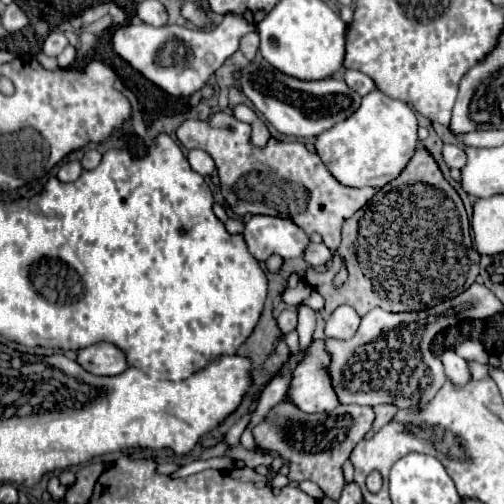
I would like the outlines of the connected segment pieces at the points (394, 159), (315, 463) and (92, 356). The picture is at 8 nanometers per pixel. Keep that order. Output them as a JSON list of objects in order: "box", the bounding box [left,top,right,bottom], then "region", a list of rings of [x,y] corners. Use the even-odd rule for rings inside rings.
[{"box":[315,91,417,189],"region":[[[379,91],[363,97],[361,107],[345,121],[335,123],[329,131],[315,137],[315,151],[329,173],[347,187],[381,189],[393,181],[409,163],[417,149],[417,117],[415,111],[397,99],[389,99]]]},{"box":[253,399,375,501],"region":[[[283,399],[263,417],[261,423],[253,427],[253,439],[261,449],[275,451],[291,463],[289,479],[293,481],[309,479],[317,483],[327,497],[337,501],[345,485],[341,465],[349,459],[351,449],[371,429],[373,419],[375,419],[375,413],[371,407],[339,405],[329,413],[309,415],[309,413],[303,413],[295,403]]]},{"box":[77,343,127,375],"region":[[[95,343],[77,353],[77,363],[93,375],[119,375],[127,369],[125,353],[113,343]]]}]

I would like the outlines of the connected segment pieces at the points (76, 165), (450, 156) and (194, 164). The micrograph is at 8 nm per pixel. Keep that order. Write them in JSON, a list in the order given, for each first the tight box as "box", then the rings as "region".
[{"box":[57,161,83,183],"region":[[[67,161],[67,163],[63,163],[63,165],[59,167],[57,177],[59,177],[59,181],[67,183],[67,181],[75,181],[75,179],[81,175],[81,171],[83,171],[81,161]]]},{"box":[441,145,467,169],"region":[[[443,145],[441,153],[443,153],[445,163],[447,163],[451,169],[461,169],[461,167],[465,165],[465,161],[467,161],[465,151],[463,151],[461,147],[457,147],[457,145]]]},{"box":[189,149,215,175],"region":[[[193,149],[193,151],[189,151],[189,165],[191,165],[191,169],[195,171],[195,173],[199,173],[199,175],[209,175],[213,169],[215,169],[215,163],[213,163],[213,159],[205,153],[205,151],[199,151],[199,149]]]}]

